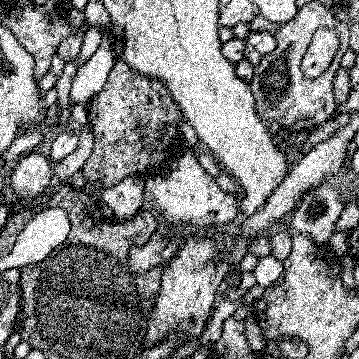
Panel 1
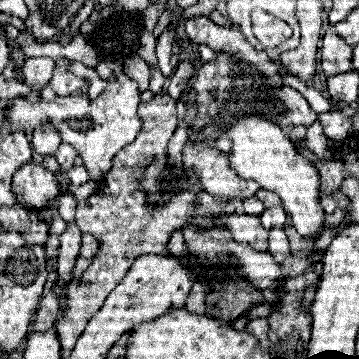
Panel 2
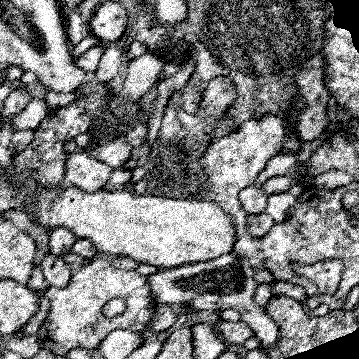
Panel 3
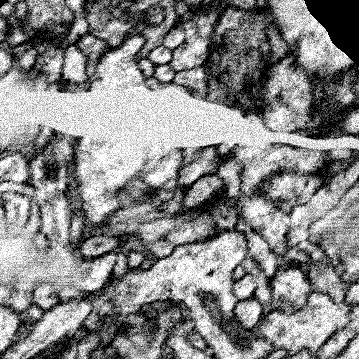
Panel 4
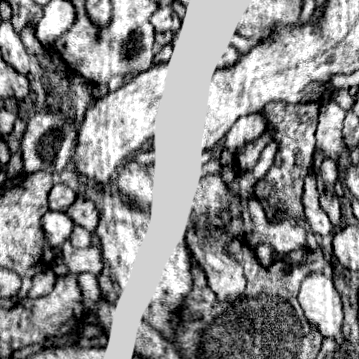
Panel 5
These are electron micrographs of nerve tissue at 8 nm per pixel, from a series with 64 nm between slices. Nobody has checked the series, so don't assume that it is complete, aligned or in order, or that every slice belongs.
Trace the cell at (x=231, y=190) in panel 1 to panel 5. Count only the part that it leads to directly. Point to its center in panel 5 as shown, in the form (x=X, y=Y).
(x=144, y=157)

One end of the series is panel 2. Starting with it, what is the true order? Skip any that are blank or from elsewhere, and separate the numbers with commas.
2, 4, 3, 5, 1

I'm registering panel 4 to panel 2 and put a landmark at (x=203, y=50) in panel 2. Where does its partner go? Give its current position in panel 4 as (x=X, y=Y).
(x=74, y=248)

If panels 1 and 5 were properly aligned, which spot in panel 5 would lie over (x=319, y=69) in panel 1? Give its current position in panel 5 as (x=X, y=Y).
(x=91, y=17)

